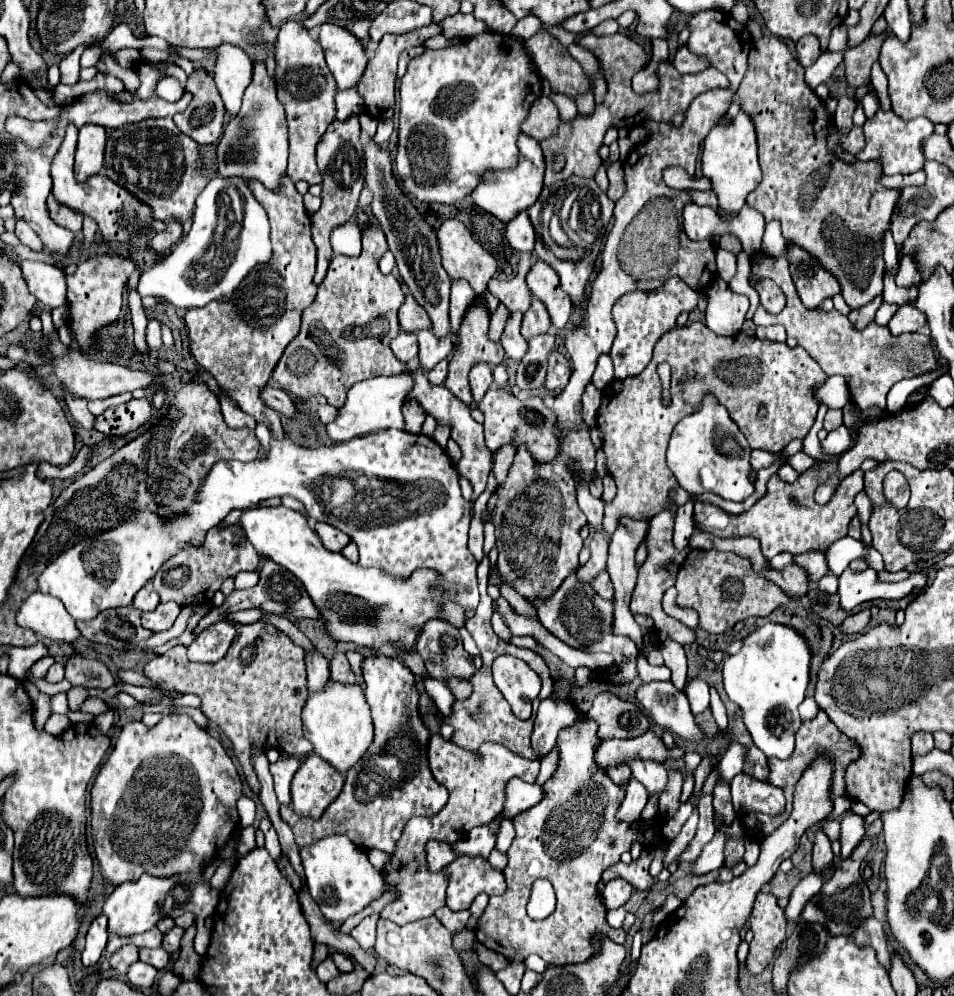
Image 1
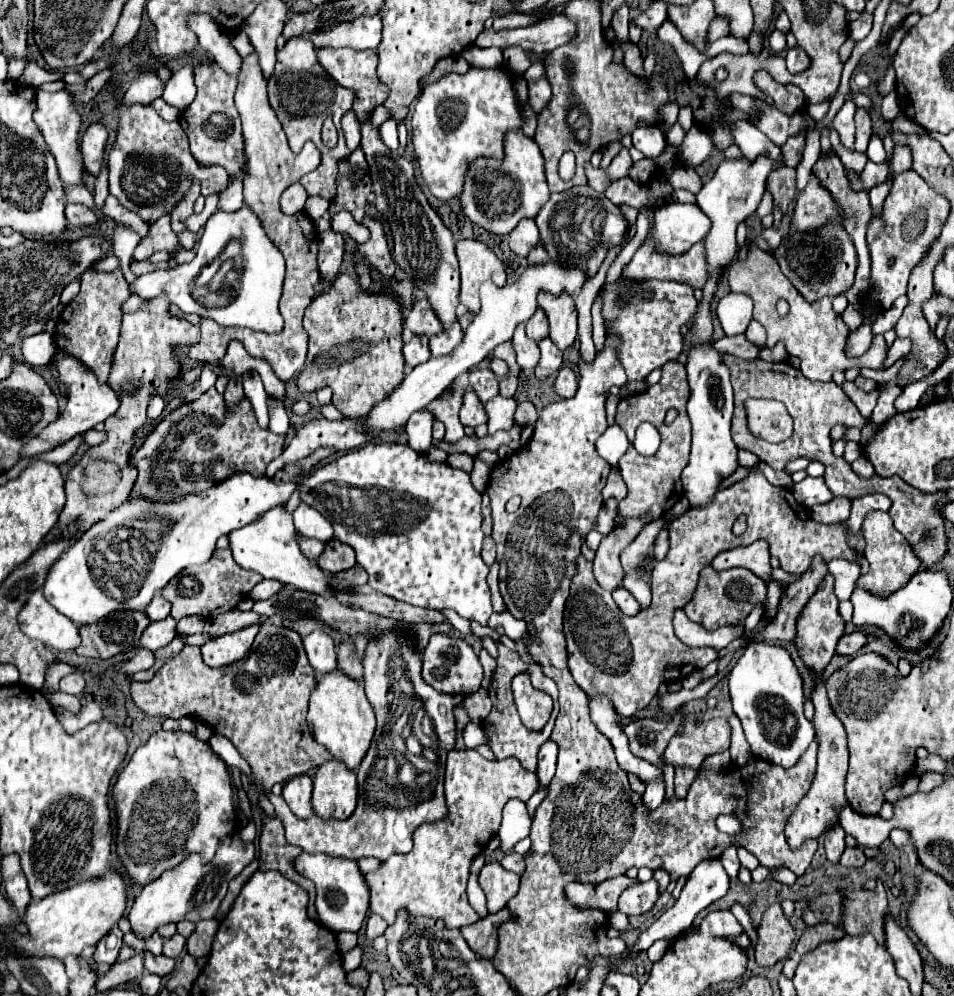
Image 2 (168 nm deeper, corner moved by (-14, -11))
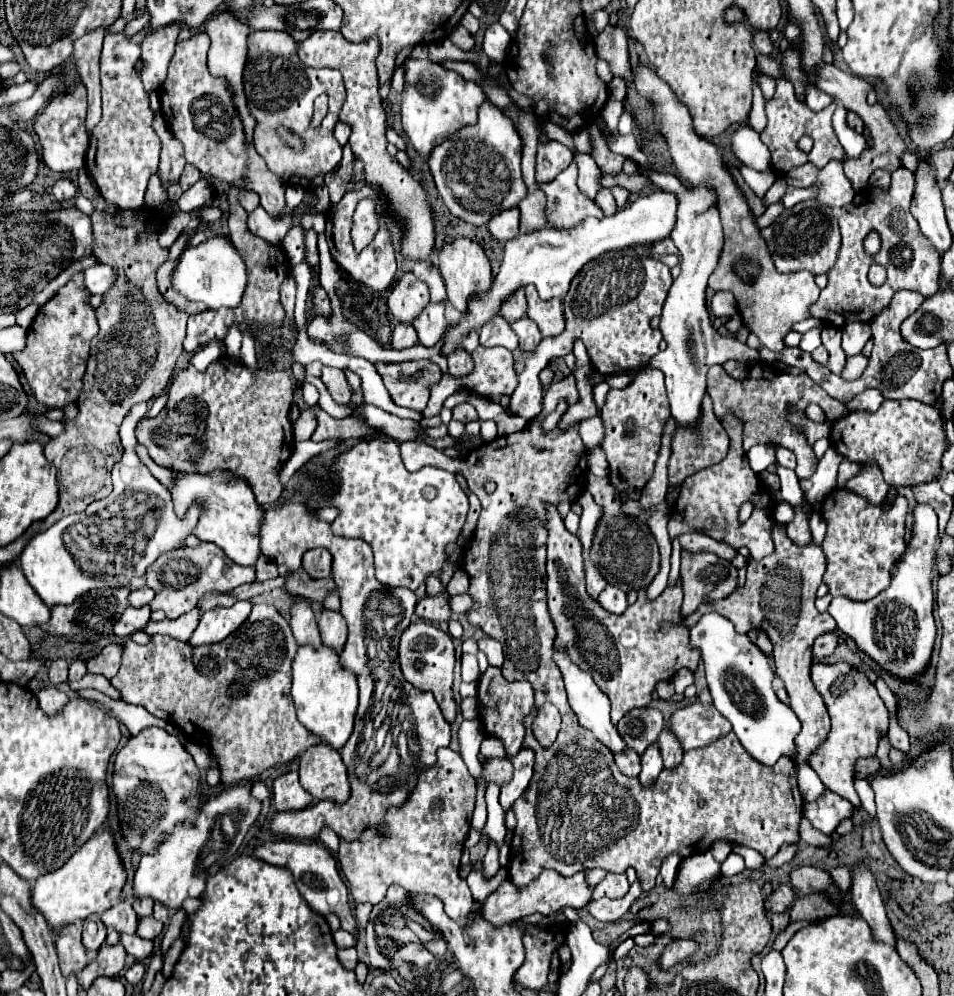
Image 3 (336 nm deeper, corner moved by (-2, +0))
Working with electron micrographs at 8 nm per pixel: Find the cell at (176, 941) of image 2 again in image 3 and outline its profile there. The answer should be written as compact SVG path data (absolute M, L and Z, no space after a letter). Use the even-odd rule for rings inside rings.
M152 915L150 917L138 917L138 929L136 935L140 935L142 939L156 939L162 935L164 925L160 921L156 921Z

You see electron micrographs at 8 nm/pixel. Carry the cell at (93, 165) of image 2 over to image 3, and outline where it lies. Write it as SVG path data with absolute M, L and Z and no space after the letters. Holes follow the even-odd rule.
M76 83L76 87L68 93L58 93L50 99L50 103L38 113L34 119L34 133L38 135L38 147L42 161L52 171L72 171L84 167L84 155L88 149L88 135L86 135L86 87Z

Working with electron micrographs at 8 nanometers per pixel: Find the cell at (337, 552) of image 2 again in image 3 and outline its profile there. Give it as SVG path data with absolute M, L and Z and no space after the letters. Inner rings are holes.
M310 549L310 553L304 553L302 557L302 569L312 579L330 577L330 553L326 553L326 549Z

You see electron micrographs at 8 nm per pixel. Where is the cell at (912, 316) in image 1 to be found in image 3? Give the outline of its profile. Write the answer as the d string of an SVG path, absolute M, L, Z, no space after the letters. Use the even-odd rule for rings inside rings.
M852 355L852 357L848 357L848 359L846 359L846 367L842 369L840 377L846 379L846 381L854 381L856 377L860 377L860 375L864 373L866 363L868 363L868 359L862 357L862 355Z

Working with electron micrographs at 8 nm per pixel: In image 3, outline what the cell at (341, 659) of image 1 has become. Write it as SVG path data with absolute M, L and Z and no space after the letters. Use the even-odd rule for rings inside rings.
M324 609L320 613L318 619L318 627L320 627L320 635L322 635L322 643L328 645L330 649L334 649L336 653L342 651L342 645L346 643L346 619L342 617L340 611L328 611Z

